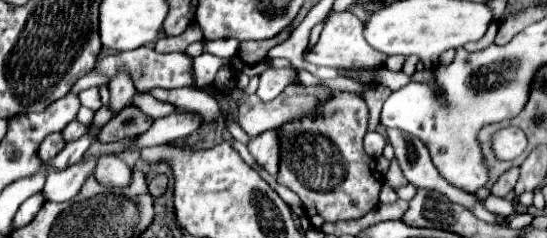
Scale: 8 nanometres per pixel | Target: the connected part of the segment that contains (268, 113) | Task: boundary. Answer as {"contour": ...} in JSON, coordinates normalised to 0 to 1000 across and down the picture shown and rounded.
{"contour":[[[530,353],[519,370],[519,387],[512,403],[505,403],[497,429],[479,429],[468,395],[446,395],[439,370],[428,370],[420,378],[420,403],[424,412],[439,412],[439,496],[435,496],[435,521],[442,529],[442,546],[453,563],[453,571],[472,571],[486,546],[505,546],[508,521],[527,521],[527,504],[541,504],[570,462],[581,454],[585,429],[592,429],[600,403],[611,403],[611,387],[592,361],[592,353],[578,353],[578,361],[556,361],[556,353]]]}

